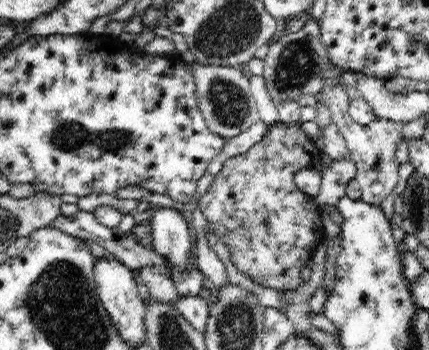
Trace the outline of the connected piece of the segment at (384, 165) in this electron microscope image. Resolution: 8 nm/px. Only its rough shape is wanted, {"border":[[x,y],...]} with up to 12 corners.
{"border":[[329,67],[324,102],[345,139],[359,199],[379,207],[399,183],[404,123],[365,125]]}

